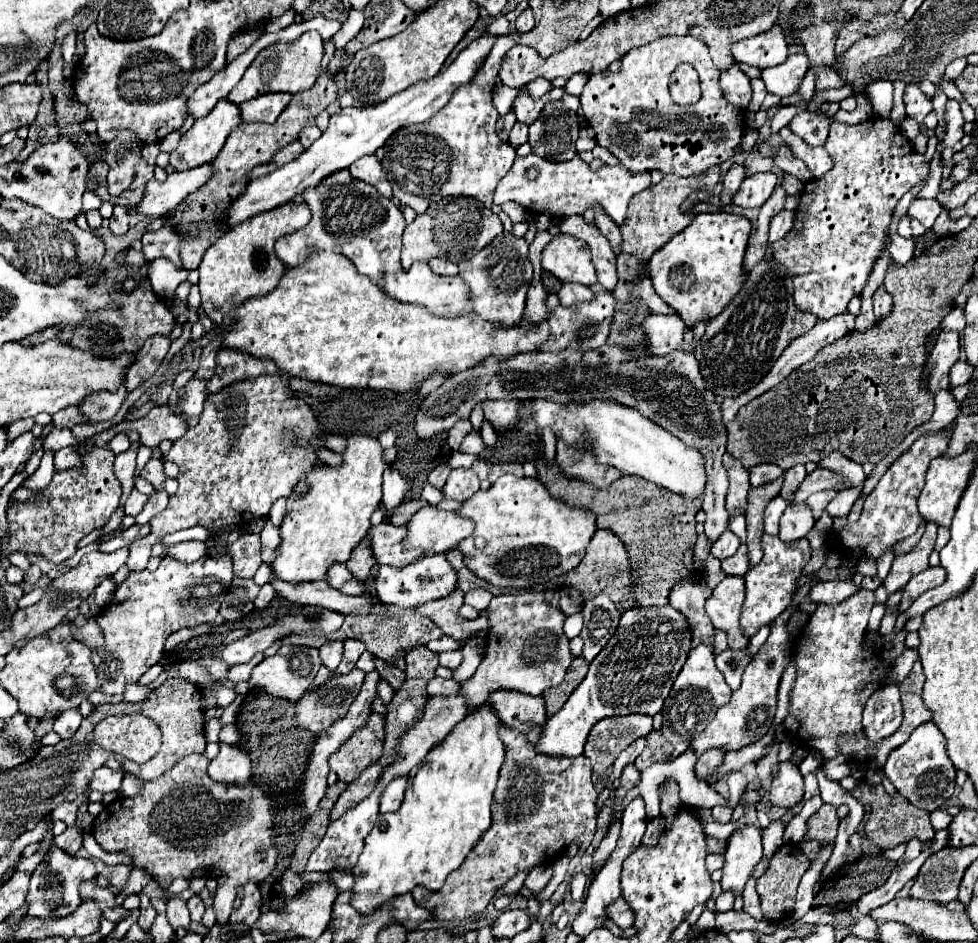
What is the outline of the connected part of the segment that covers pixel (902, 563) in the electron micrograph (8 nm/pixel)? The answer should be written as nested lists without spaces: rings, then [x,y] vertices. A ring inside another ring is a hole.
[[[926,523],[926,531],[924,531],[922,539],[918,541],[918,545],[910,553],[894,559],[894,565],[882,583],[888,595],[900,591],[910,581],[912,575],[916,575],[918,571],[924,571],[928,567],[928,557],[934,549],[934,541],[936,541],[936,529],[938,529],[936,523]]]

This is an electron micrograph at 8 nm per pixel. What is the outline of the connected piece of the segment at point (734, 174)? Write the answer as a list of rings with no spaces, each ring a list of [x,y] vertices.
[[[732,165],[728,169],[728,173],[726,173],[724,181],[722,181],[722,195],[720,195],[722,205],[732,203],[732,197],[736,195],[736,191],[738,191],[740,183],[744,181],[744,177],[746,177],[746,169],[742,165]]]

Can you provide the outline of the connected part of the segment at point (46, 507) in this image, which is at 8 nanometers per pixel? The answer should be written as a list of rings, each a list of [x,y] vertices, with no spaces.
[[[94,449],[82,455],[82,467],[54,473],[52,483],[36,501],[8,505],[8,533],[10,541],[2,547],[2,555],[14,551],[42,555],[50,563],[62,563],[78,551],[82,537],[108,523],[120,505],[122,487],[114,475],[114,453],[108,449]]]

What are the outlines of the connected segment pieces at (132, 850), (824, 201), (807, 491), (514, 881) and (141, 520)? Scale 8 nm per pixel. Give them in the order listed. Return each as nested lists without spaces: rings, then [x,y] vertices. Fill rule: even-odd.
[[[190,755],[176,763],[162,777],[146,781],[140,795],[130,799],[118,797],[114,803],[106,805],[92,825],[96,843],[108,853],[126,853],[132,859],[130,867],[144,869],[158,885],[158,889],[162,889],[162,883],[168,877],[216,879],[228,875],[230,881],[236,881],[236,887],[244,885],[246,881],[264,881],[276,865],[276,847],[272,845],[274,803],[268,803],[268,793],[258,789],[252,781],[242,787],[226,787],[214,783],[206,775],[206,765],[208,759],[204,755]],[[260,853],[264,853],[264,859],[258,859]]]
[[[870,117],[860,125],[830,125],[824,149],[834,161],[834,167],[816,179],[804,183],[800,205],[792,231],[772,245],[774,259],[782,263],[794,281],[794,303],[800,311],[814,313],[818,319],[828,319],[846,311],[848,301],[860,295],[872,263],[882,251],[884,231],[900,197],[928,175],[928,163],[912,147],[912,141],[890,119]]]
[[[814,469],[812,473],[806,475],[806,479],[800,483],[800,487],[794,491],[790,503],[804,503],[808,499],[808,495],[816,493],[816,491],[822,491],[822,489],[836,489],[840,491],[844,487],[842,479],[838,475],[832,475],[830,471],[826,469]]]
[[[514,875],[506,885],[498,887],[496,895],[498,895],[498,897],[500,897],[500,895],[516,895],[516,893],[520,891],[520,887],[524,885],[524,877],[526,877],[526,875]]]
[[[154,491],[148,495],[148,503],[144,505],[144,509],[136,515],[136,523],[138,525],[146,525],[156,513],[160,513],[164,507],[168,505],[168,493],[166,491]]]

